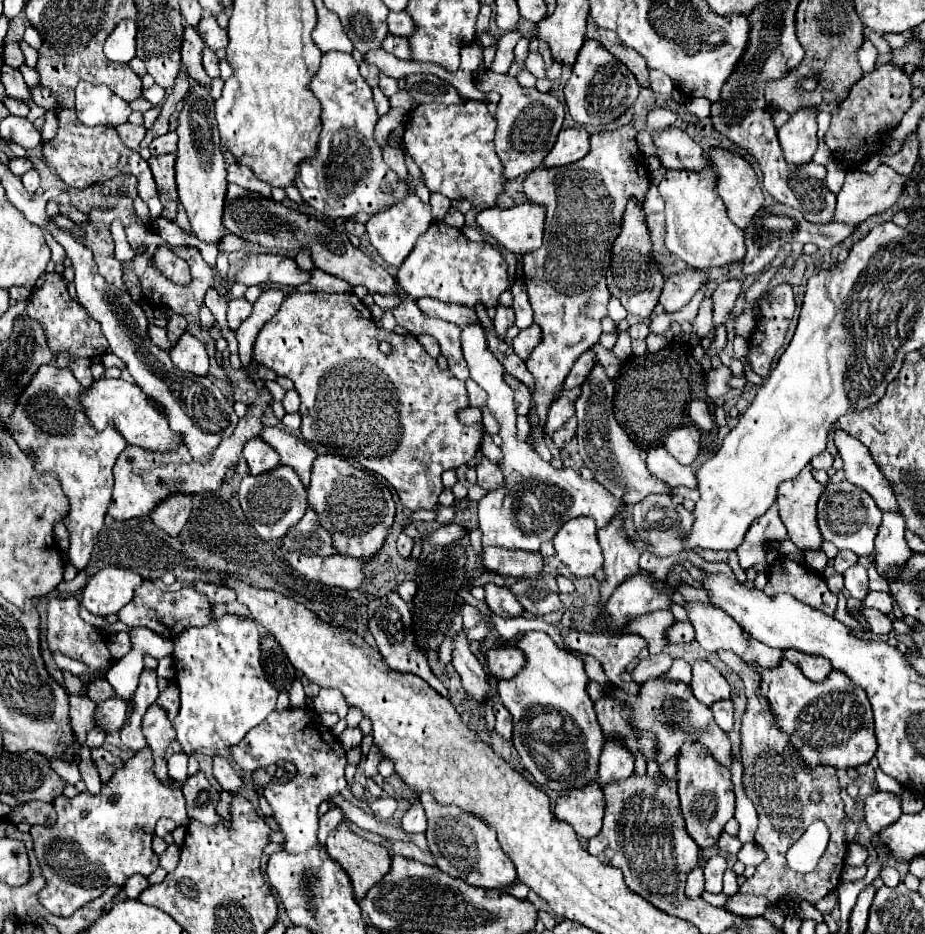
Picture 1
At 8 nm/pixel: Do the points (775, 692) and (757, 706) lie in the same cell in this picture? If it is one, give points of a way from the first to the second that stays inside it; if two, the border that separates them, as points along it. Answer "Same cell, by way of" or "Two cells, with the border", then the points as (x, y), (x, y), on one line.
Two cells, with the border (757, 672), (762, 679), (762, 694), (766, 697), (766, 700), (769, 700), (770, 708), (773, 710), (774, 713), (774, 722), (776, 722), (777, 726)

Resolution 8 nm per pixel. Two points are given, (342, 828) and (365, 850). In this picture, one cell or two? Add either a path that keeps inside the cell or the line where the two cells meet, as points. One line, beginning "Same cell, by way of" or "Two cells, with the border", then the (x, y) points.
Same cell, by way of (348, 846)

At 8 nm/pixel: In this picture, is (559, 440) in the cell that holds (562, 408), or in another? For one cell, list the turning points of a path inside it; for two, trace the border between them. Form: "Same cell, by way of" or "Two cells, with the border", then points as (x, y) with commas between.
Two cells, with the border (552, 438), (553, 433), (556, 433), (557, 429), (560, 429), (571, 417), (575, 416)

